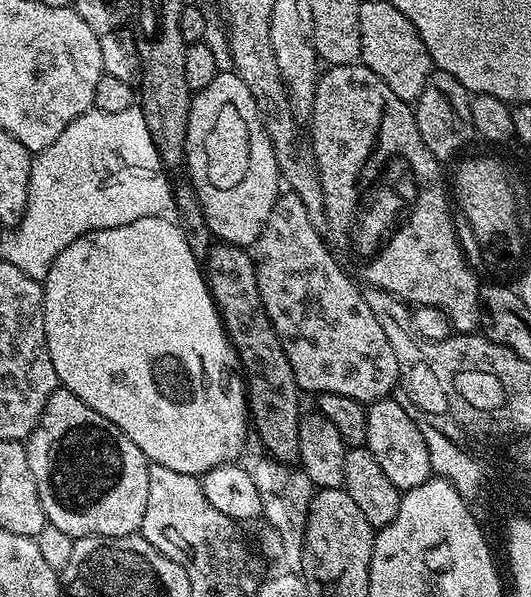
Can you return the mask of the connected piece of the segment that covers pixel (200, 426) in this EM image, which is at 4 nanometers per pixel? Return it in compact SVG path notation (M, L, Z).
M157 216L155 218L139 218L130 224L122 224L105 230L92 230L82 235L74 244L70 244L54 260L48 277L43 279L44 288L44 323L46 324L46 340L50 348L50 360L54 360L54 372L59 385L78 396L94 412L106 416L142 452L148 457L149 463L174 468L174 472L203 476L216 466L231 463L240 454L248 434L250 438L250 407L246 378L242 373L240 356L236 347L228 338L228 331L224 328L224 321L220 319L220 309L212 299L212 292L208 288L208 279L202 269L201 259L194 256L190 244L186 240L183 230L171 217Z

